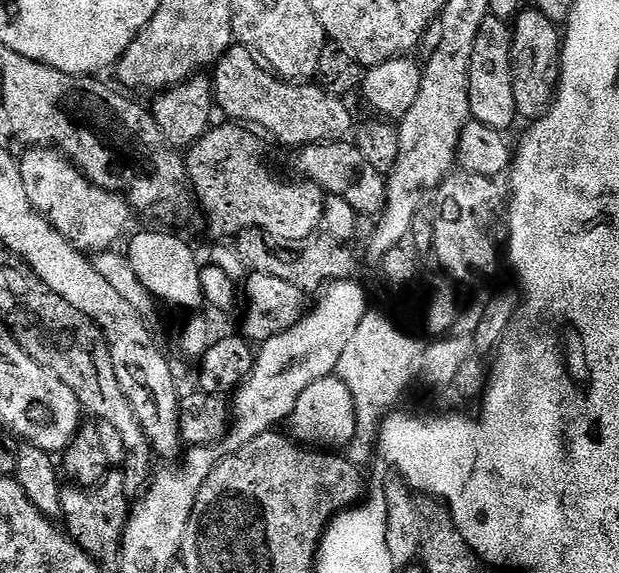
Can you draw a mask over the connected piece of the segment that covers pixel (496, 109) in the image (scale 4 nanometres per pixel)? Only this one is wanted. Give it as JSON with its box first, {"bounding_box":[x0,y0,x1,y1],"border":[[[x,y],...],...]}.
{"bounding_box":[468,16,518,132],"border":[[[489,16],[478,28],[478,40],[474,40],[474,56],[470,56],[468,77],[470,115],[475,121],[504,132],[518,115],[514,104],[512,83],[512,26],[505,19]]]}

